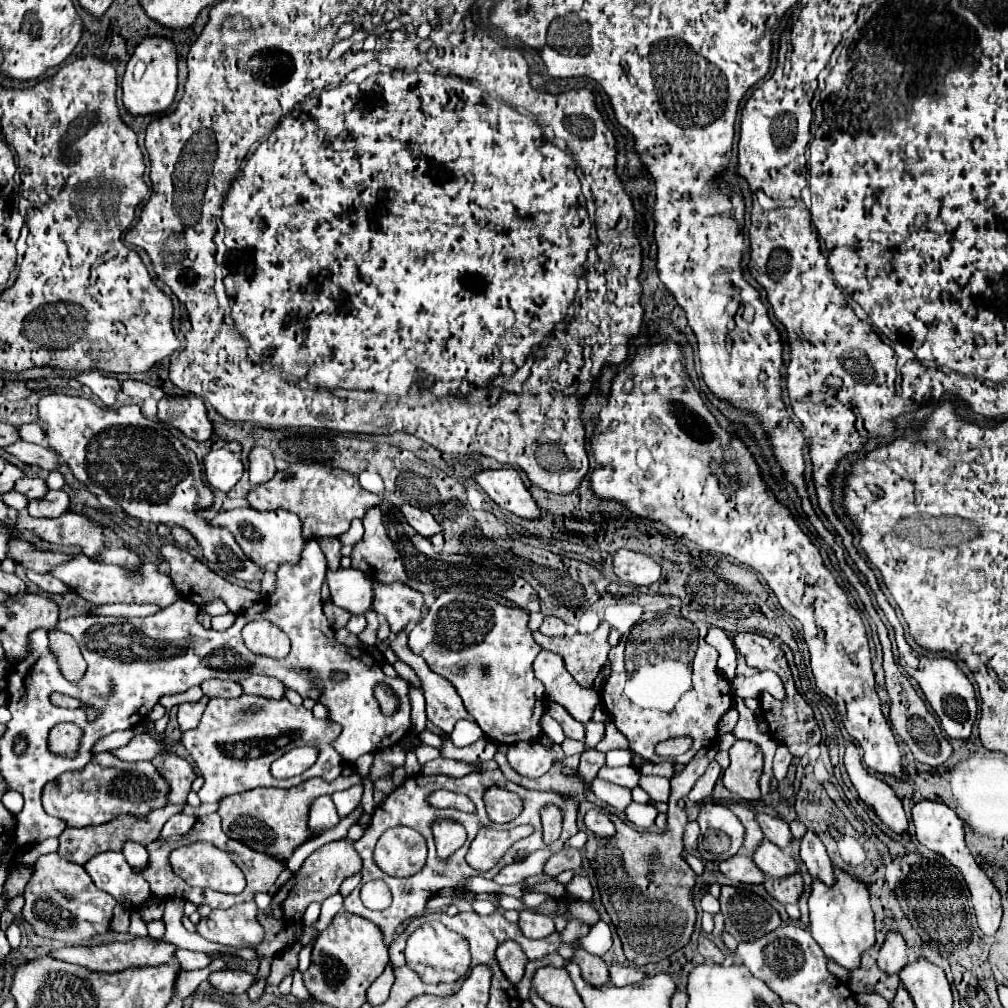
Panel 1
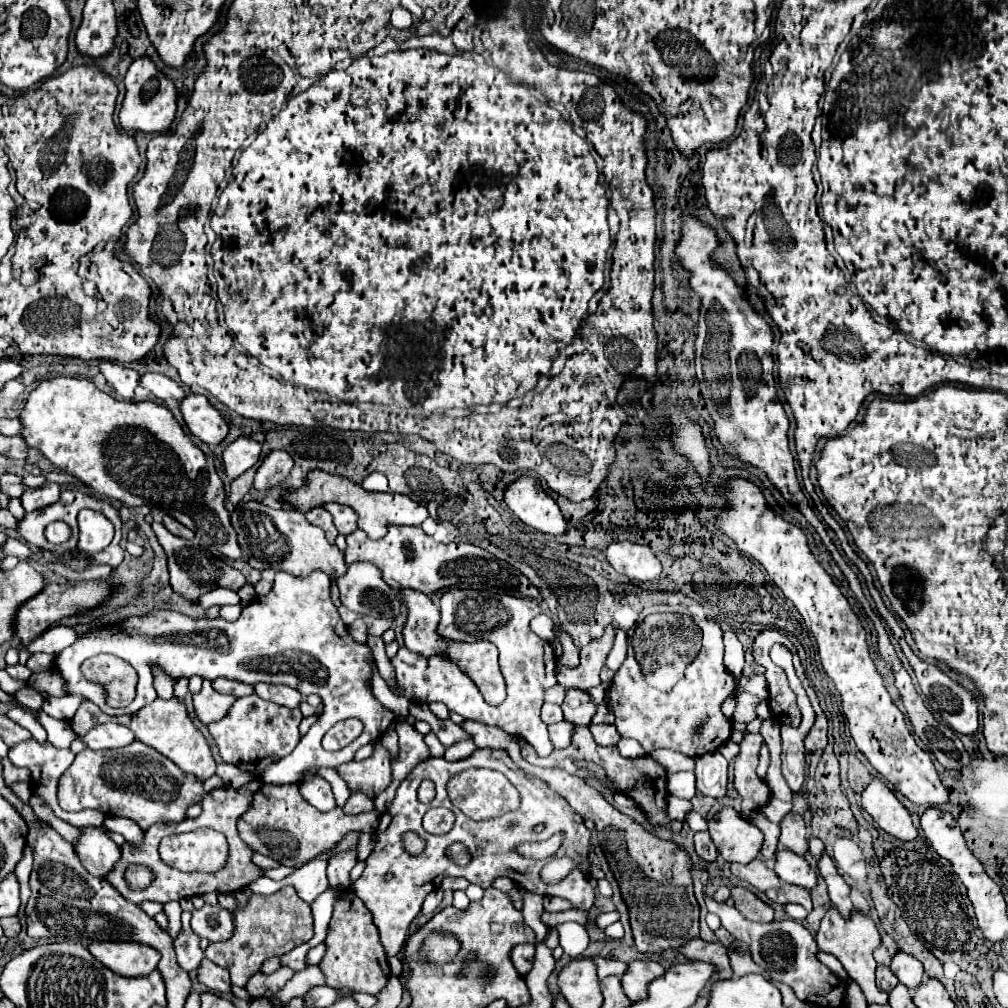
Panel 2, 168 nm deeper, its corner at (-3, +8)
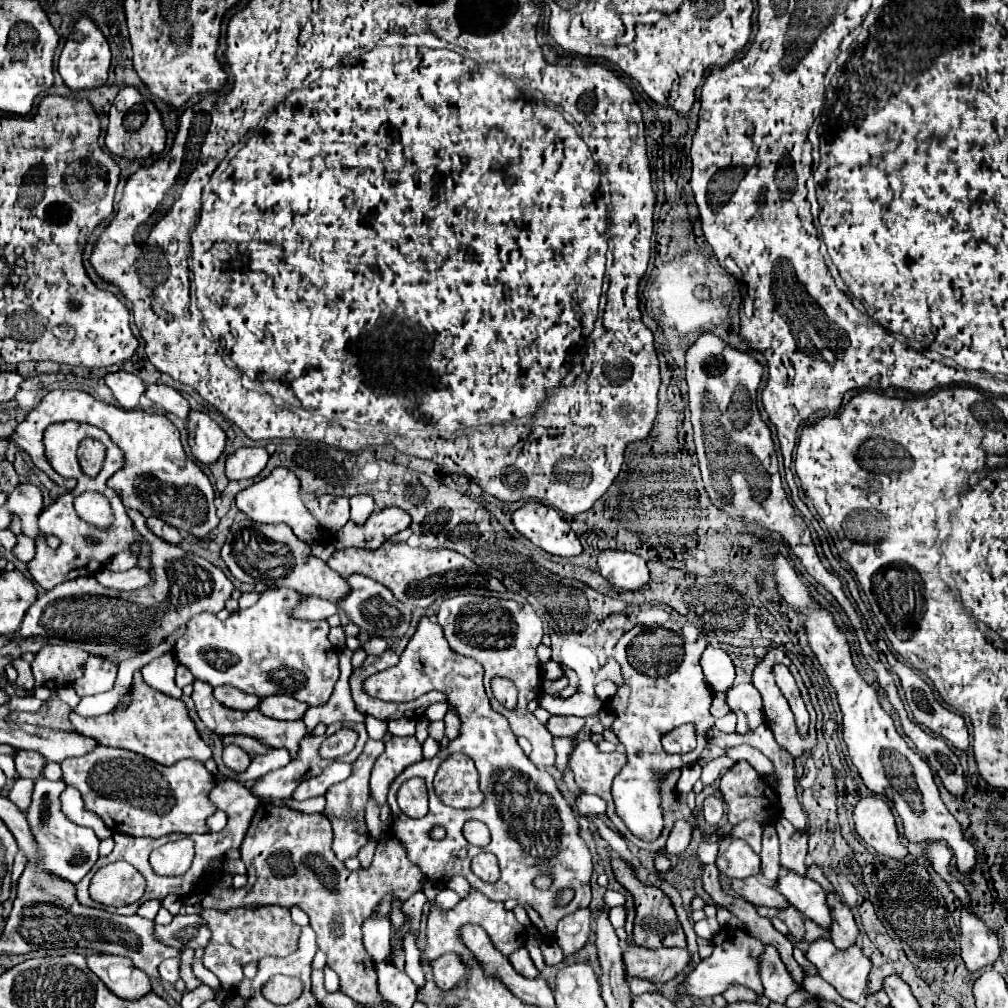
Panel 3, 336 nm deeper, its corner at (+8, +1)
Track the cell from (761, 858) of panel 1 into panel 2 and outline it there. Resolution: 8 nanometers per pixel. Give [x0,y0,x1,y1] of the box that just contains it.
[773,849,817,889]

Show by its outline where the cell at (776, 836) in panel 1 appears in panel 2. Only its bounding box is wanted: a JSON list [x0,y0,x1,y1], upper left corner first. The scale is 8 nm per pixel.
[779,813,807,855]

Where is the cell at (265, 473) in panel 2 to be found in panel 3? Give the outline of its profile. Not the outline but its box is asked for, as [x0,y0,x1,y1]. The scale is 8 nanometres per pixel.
[236,468,326,546]

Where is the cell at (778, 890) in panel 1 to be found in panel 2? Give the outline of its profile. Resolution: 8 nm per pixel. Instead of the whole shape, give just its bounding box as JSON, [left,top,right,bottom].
[767,885,811,911]

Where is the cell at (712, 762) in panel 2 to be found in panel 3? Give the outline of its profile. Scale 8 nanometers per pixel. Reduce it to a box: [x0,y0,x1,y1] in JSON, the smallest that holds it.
[702,796,724,826]

